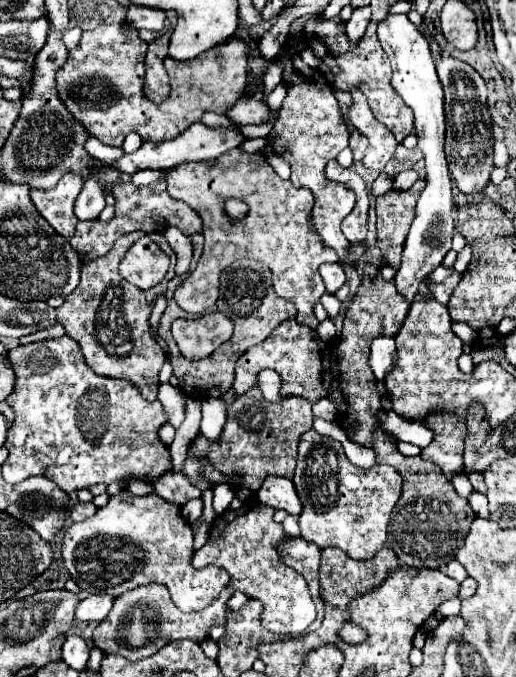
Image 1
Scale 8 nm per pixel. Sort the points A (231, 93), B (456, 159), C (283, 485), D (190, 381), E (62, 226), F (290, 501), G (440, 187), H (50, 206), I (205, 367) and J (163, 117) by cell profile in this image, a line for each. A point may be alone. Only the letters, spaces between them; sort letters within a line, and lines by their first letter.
A J
B
C F
D I
E H
G

